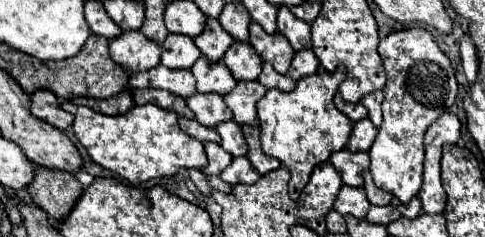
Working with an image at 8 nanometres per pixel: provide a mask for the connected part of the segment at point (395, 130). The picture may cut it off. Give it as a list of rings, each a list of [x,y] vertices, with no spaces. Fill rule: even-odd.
[[[403,29],[379,43],[379,55],[387,73],[383,123],[369,149],[371,175],[379,189],[407,203],[421,189],[423,181],[423,135],[433,123],[433,111],[449,111],[457,97],[455,71],[449,57],[439,49],[427,29]]]

